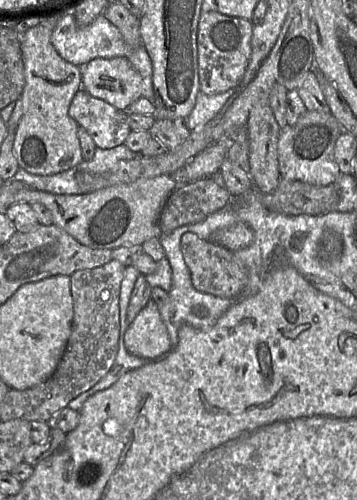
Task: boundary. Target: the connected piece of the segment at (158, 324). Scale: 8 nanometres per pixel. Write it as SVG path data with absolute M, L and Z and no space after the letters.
M152 299L130 323L123 340L128 353L142 359L160 359L170 353L168 331Z

